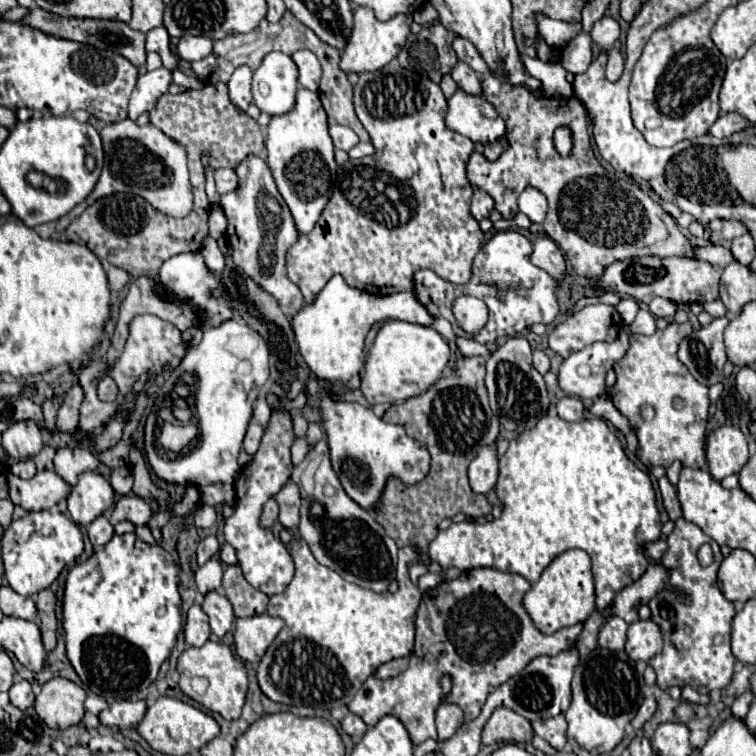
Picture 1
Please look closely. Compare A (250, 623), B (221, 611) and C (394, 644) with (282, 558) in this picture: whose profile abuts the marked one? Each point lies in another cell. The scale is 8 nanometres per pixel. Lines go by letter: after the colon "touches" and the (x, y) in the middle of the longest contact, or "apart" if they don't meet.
A: apart
B: apart
C: touches (293, 574)

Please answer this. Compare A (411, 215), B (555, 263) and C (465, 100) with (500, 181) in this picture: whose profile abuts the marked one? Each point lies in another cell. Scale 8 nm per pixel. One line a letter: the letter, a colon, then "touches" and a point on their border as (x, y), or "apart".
A: touches (470, 157)
B: touches (557, 245)
C: touches (496, 112)

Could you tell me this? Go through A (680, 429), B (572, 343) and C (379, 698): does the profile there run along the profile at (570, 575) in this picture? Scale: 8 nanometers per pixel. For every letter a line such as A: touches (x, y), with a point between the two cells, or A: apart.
A: apart
B: apart
C: touches (533, 622)

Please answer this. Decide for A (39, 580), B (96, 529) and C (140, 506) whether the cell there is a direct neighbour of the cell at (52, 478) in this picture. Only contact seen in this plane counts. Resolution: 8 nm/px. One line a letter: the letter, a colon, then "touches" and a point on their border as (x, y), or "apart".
A: touches (41, 510)
B: apart
C: apart

